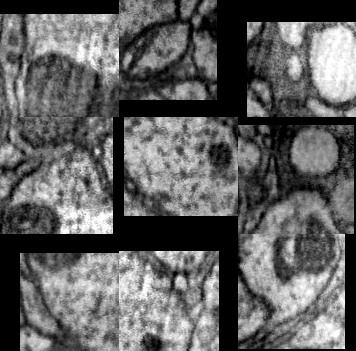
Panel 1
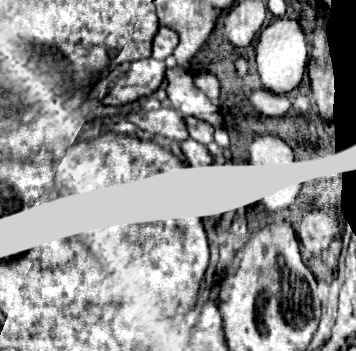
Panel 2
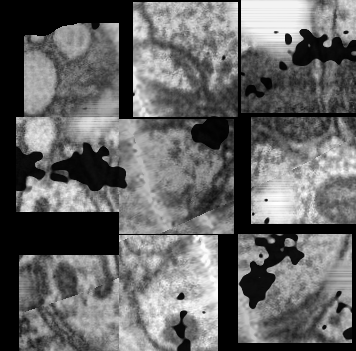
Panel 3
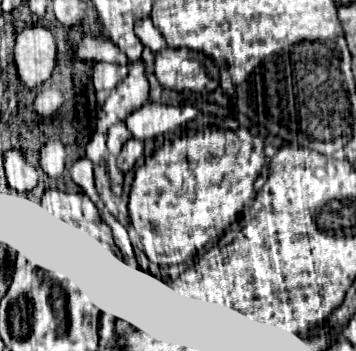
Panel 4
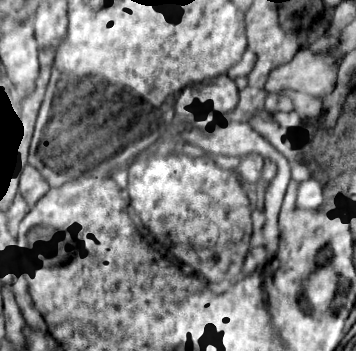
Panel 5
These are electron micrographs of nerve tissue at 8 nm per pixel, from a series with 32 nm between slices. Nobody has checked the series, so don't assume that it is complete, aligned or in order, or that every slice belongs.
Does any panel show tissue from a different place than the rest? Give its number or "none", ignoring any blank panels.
none

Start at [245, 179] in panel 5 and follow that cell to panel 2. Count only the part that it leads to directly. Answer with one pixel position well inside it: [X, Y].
[200, 161]

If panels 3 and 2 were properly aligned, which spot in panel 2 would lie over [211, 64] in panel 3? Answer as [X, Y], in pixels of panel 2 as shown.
[104, 53]

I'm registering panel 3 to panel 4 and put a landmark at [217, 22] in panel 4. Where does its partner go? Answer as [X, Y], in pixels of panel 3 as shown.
[201, 28]

